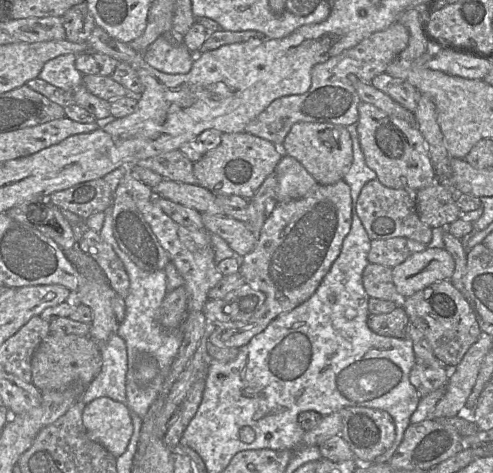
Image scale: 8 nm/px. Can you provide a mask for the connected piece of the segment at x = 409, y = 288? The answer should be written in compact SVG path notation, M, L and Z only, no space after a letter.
M426 248L392 268L392 278L401 299L443 280L449 280L455 262L445 248Z

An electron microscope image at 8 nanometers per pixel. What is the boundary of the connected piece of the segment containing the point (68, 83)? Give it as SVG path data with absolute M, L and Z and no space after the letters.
M63 54L45 63L39 77L48 83L73 93L82 83L83 74L75 67L76 54Z

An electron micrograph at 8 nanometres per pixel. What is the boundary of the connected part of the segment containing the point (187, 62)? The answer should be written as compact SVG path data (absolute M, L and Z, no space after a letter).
M168 36L158 37L143 54L151 66L168 74L188 73L195 59L184 43L172 43Z

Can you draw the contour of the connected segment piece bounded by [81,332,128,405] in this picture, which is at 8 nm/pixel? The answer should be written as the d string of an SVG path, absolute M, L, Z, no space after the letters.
M117 332L113 333L104 344L101 344L101 355L101 372L86 386L81 401L89 404L96 398L109 397L127 405L128 352L125 340Z

